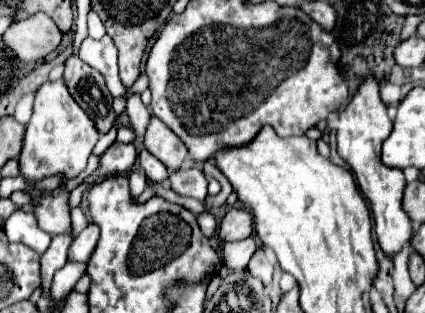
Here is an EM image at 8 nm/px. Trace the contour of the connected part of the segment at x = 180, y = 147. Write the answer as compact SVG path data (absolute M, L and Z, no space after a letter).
M151 116L149 126L145 130L143 146L155 158L159 158L167 166L169 172L179 170L183 160L185 160L185 156L187 156L185 144L169 128L165 128L165 124L161 120L155 120L153 116Z

